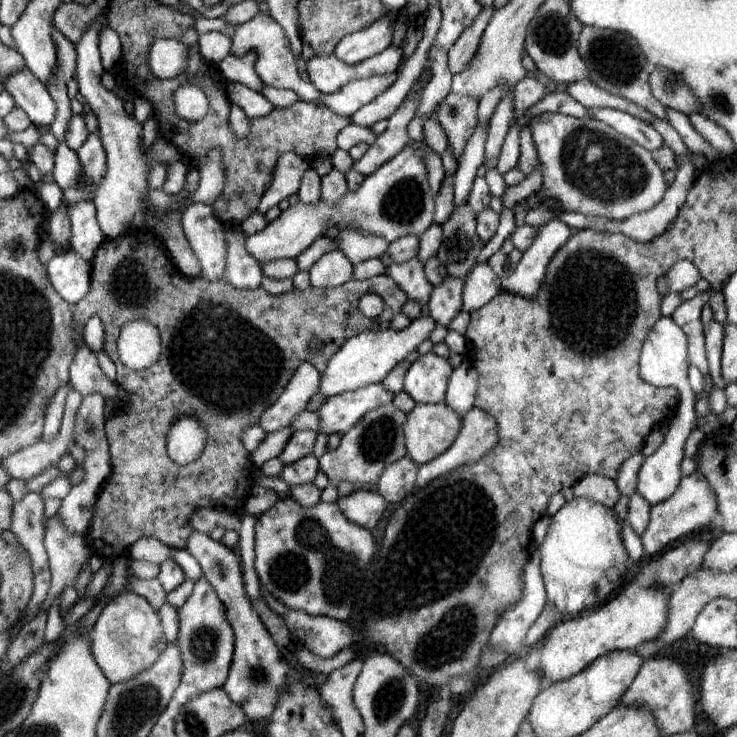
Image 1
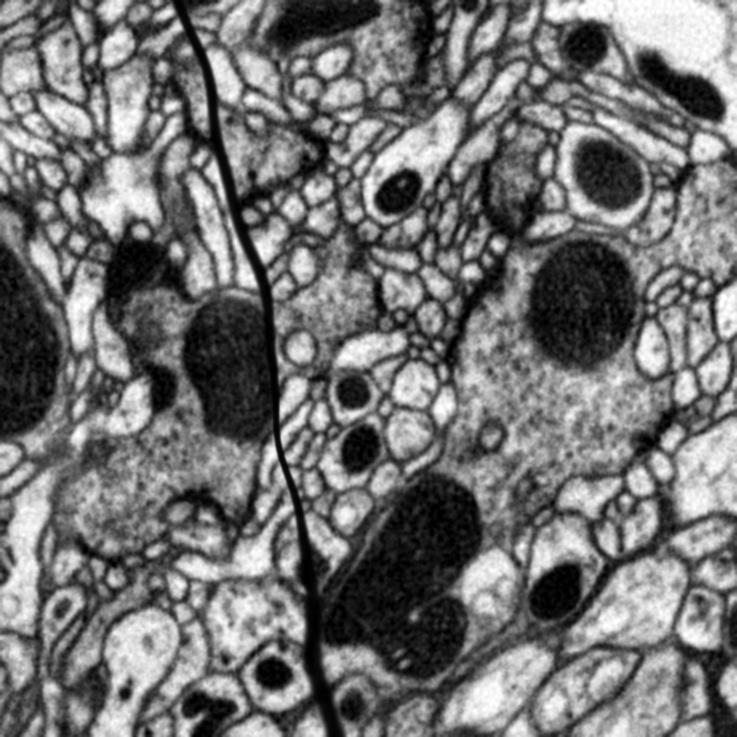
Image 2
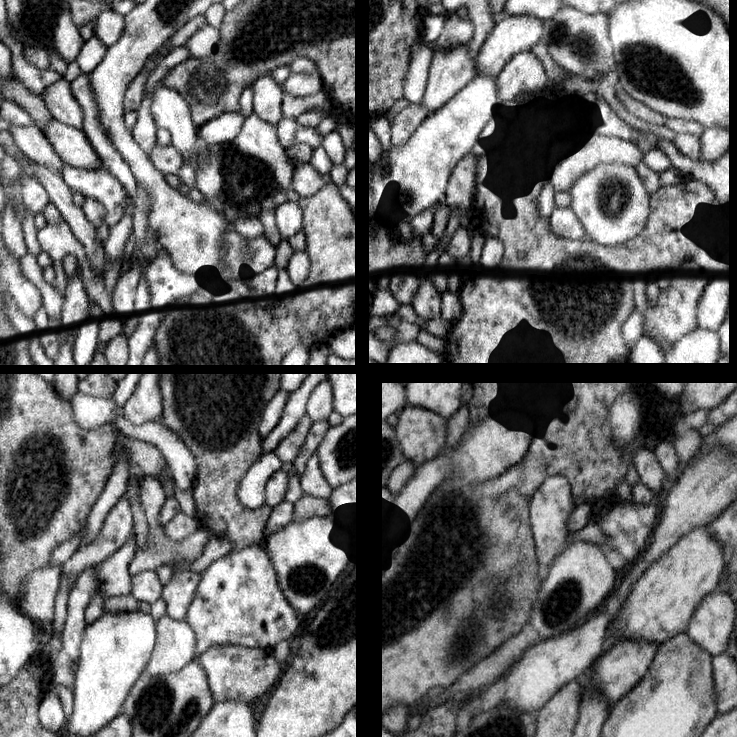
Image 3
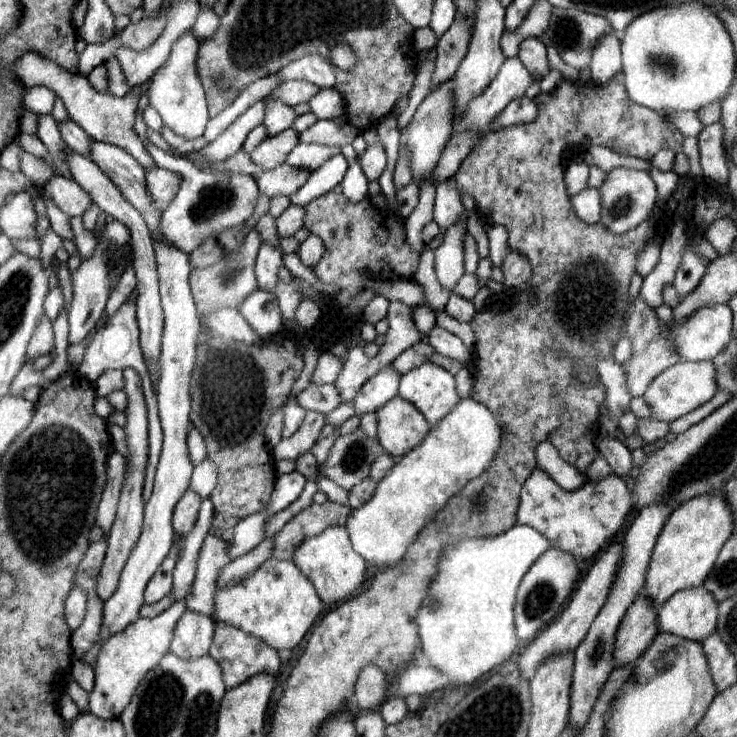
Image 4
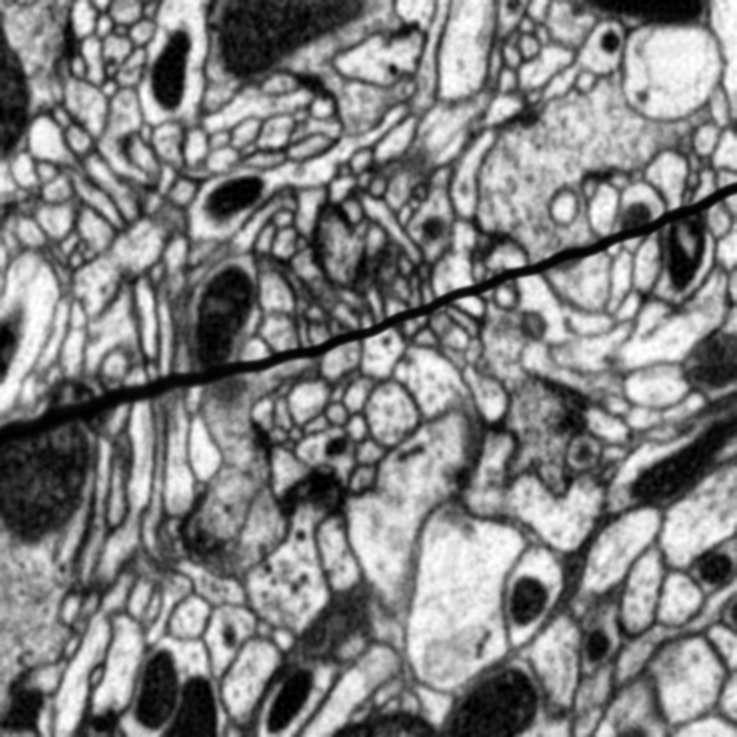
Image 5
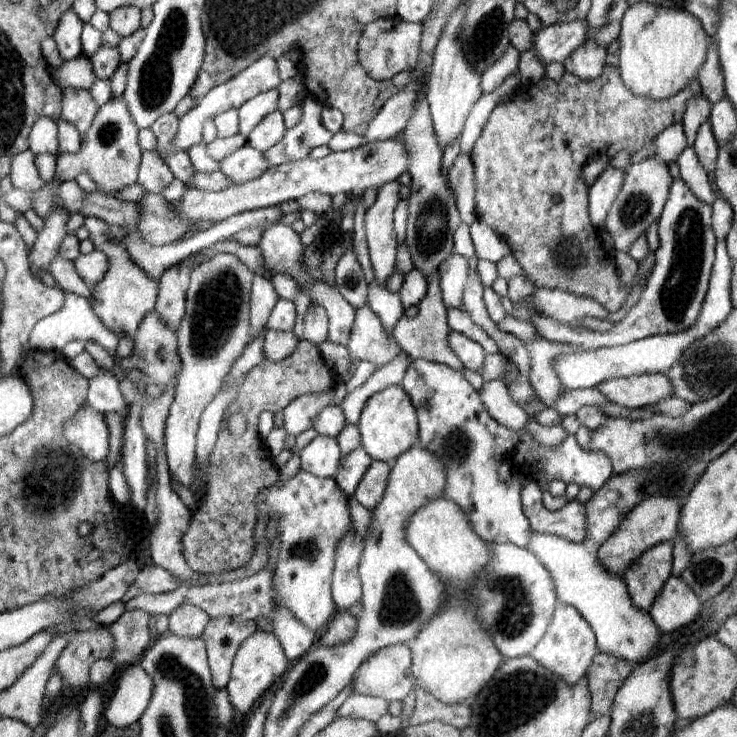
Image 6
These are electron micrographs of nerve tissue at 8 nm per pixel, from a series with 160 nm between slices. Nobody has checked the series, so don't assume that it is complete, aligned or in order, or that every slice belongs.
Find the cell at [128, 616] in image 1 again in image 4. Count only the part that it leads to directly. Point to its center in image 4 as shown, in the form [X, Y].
[124, 659]

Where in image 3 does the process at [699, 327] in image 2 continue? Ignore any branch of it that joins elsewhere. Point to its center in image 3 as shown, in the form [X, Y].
[677, 313]

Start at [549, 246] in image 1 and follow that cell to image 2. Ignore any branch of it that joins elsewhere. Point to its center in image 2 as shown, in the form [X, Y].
[545, 226]

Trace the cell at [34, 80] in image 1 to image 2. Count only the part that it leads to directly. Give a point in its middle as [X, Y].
[72, 121]

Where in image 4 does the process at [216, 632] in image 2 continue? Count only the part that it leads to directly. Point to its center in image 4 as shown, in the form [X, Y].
[277, 603]

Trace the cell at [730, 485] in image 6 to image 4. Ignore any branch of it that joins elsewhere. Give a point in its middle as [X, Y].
[690, 544]

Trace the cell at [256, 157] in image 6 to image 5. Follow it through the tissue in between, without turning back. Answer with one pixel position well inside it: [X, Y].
[221, 206]

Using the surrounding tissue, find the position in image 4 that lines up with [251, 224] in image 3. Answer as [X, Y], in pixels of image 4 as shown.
[264, 218]

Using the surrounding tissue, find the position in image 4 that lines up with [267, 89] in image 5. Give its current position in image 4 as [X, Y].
[265, 82]

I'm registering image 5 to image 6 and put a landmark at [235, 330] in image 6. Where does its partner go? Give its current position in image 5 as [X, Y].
[240, 345]

